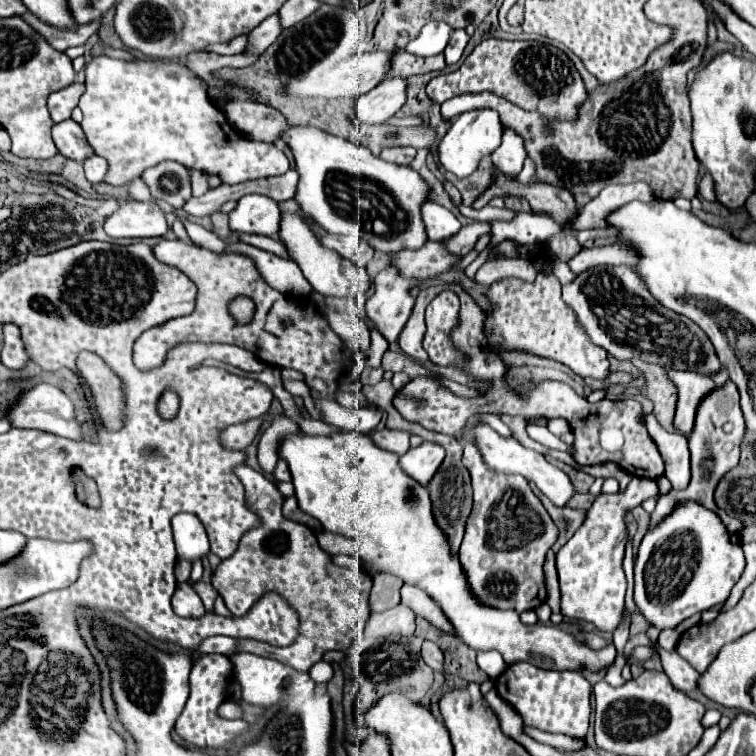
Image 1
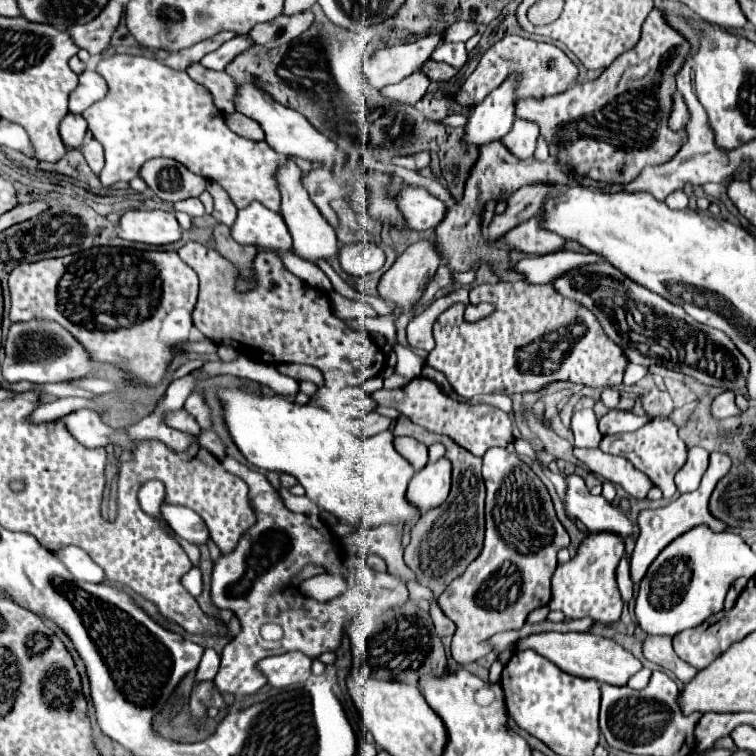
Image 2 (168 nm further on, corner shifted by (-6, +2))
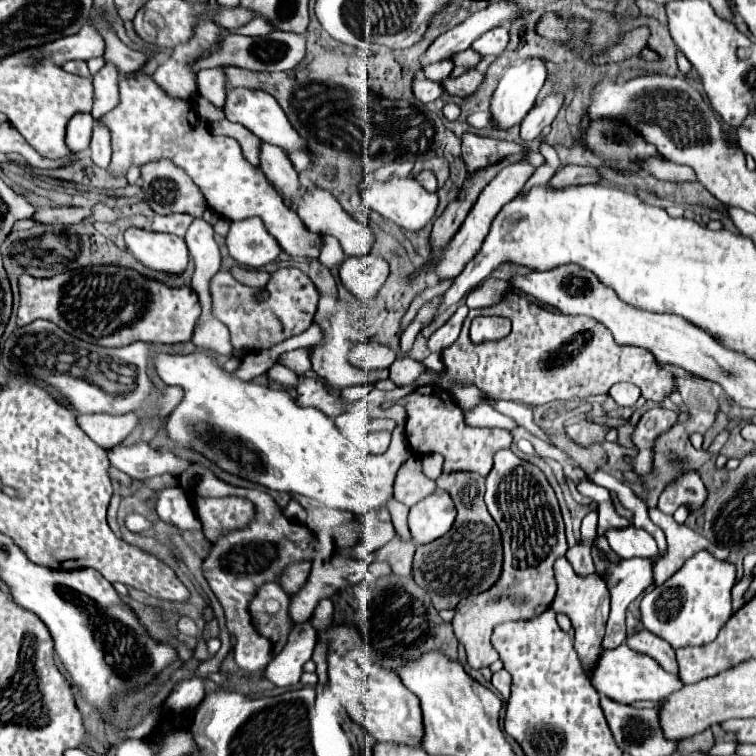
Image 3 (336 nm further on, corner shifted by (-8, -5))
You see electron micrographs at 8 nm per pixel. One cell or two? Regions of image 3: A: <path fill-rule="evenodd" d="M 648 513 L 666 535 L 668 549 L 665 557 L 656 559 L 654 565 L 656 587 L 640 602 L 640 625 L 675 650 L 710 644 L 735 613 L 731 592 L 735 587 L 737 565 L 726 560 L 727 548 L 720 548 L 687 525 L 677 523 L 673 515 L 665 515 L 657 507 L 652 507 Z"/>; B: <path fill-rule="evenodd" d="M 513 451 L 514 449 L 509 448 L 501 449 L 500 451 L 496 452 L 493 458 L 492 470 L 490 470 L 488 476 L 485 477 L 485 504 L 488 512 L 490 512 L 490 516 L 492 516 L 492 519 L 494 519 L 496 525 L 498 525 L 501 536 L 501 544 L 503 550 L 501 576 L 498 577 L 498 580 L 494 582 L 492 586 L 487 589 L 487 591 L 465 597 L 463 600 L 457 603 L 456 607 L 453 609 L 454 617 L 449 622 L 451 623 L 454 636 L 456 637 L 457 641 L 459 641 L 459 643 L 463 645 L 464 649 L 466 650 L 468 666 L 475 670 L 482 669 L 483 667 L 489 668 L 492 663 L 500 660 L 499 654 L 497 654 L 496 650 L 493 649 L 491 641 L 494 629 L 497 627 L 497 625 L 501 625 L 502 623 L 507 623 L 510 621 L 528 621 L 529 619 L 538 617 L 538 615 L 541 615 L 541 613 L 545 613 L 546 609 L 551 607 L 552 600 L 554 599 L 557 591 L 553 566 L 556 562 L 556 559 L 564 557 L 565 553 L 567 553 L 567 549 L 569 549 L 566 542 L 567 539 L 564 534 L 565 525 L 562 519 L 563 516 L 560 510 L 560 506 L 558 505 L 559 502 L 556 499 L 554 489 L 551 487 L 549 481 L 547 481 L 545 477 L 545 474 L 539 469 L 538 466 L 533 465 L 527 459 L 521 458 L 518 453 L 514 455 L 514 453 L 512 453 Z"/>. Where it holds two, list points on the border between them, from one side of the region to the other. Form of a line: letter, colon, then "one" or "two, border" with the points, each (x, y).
A: two, border (725, 560), (716, 557), (705, 548), (700, 548), (661, 583), (655, 584)
B: one

